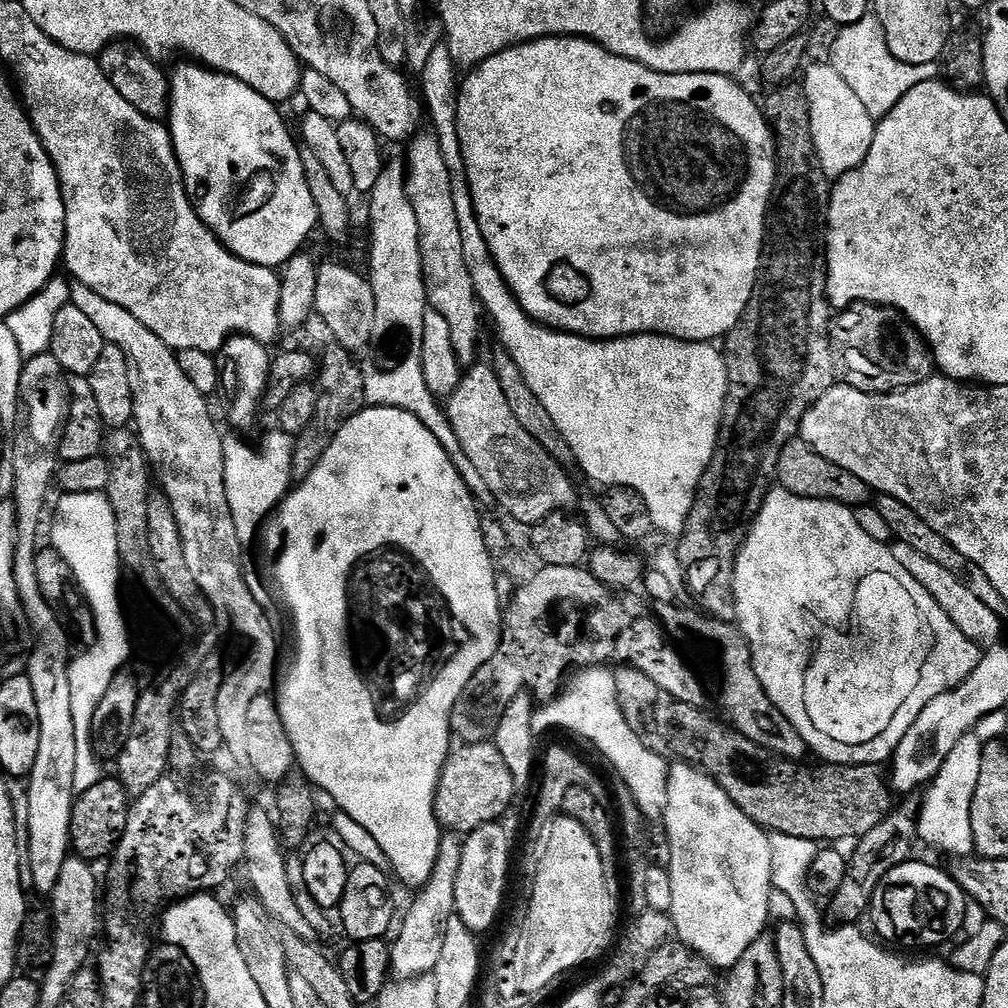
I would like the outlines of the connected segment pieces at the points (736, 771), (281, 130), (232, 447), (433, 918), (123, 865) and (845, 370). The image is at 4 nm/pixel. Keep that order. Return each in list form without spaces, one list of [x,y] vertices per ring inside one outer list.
[[[617,667],[612,677],[618,706],[630,730],[647,748],[659,756],[693,764],[714,778],[730,794],[734,806],[769,833],[813,842],[851,841],[874,830],[893,811],[894,793],[881,765],[824,762],[821,768],[800,768],[804,766],[773,756],[727,723],[711,720],[704,708],[674,698],[636,667]]]
[[[180,62],[173,72],[170,72],[170,131],[172,134],[172,144],[176,148],[176,157],[180,163],[180,169],[184,175],[184,185],[188,191],[188,197],[192,199],[192,205],[196,208],[196,213],[202,218],[202,222],[212,231],[213,234],[234,255],[242,258],[248,264],[257,264],[263,268],[279,269],[288,263],[291,256],[297,255],[301,251],[300,248],[308,240],[308,235],[318,228],[318,217],[316,207],[314,206],[314,198],[310,198],[310,190],[306,187],[306,174],[302,170],[302,158],[300,157],[301,145],[298,143],[297,137],[290,129],[284,125],[284,120],[280,117],[280,112],[275,103],[266,99],[262,94],[258,94],[258,90],[254,90],[250,86],[246,86],[246,82],[242,82],[238,78],[228,76],[225,72],[216,72],[213,68],[205,68],[199,62]]]
[[[279,430],[266,433],[257,448],[247,444],[243,435],[231,435],[224,436],[226,502],[230,502],[230,514],[234,518],[234,530],[238,530],[240,543],[248,546],[255,536],[257,539],[261,535],[266,521],[280,507],[281,500],[293,487],[291,464],[295,443],[293,437]]]
[[[445,831],[440,838],[438,858],[434,862],[434,874],[415,893],[412,905],[400,924],[400,933],[390,944],[392,963],[390,972],[401,980],[416,980],[419,976],[435,973],[438,957],[442,955],[442,938],[446,938],[448,919],[455,913],[454,888],[458,866],[461,865],[464,841],[457,833]]]
[[[166,774],[146,794],[131,801],[126,818],[126,830],[114,853],[116,876],[124,880],[136,867],[136,881],[132,884],[132,896],[140,904],[160,904],[163,900],[175,901],[199,893],[201,890],[216,890],[232,876],[232,871],[241,867],[246,842],[246,822],[250,803],[244,792],[228,776],[220,776],[208,788],[205,800],[195,800],[184,792],[179,779]]]
[[[853,304],[851,308],[833,315],[828,338],[832,342],[837,381],[850,385],[854,390],[877,394],[899,392],[902,388],[926,382],[934,375],[934,361],[928,345],[896,308],[886,308],[882,304]]]

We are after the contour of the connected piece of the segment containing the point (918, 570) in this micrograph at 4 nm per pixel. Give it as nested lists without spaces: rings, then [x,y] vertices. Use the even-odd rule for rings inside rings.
[[[899,542],[891,545],[894,558],[898,562],[898,566],[902,566],[902,570],[906,570],[906,574],[910,574],[910,578],[914,578],[914,582],[918,582],[930,594],[930,598],[941,607],[941,610],[949,616],[949,620],[956,627],[959,635],[965,640],[973,640],[976,644],[984,644],[983,646],[992,646],[997,643],[996,640],[1000,636],[1000,624],[1002,618],[998,614],[994,614],[994,610],[990,610],[990,606],[986,606],[986,602],[978,602],[978,597],[970,594],[970,590],[966,590],[966,586],[954,574],[950,574],[950,570],[938,566],[938,562],[933,562],[930,558],[925,558],[922,554],[918,554],[918,550],[906,546]]]

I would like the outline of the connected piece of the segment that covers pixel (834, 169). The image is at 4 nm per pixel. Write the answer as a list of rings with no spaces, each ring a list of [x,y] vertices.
[[[809,63],[803,69],[803,76],[802,87],[810,106],[810,130],[814,134],[814,150],[829,181],[835,182],[850,170],[862,166],[866,154],[870,154],[877,121],[866,114],[866,106],[862,106],[862,101],[854,95],[854,90],[850,90],[842,74],[838,74],[831,63]]]

